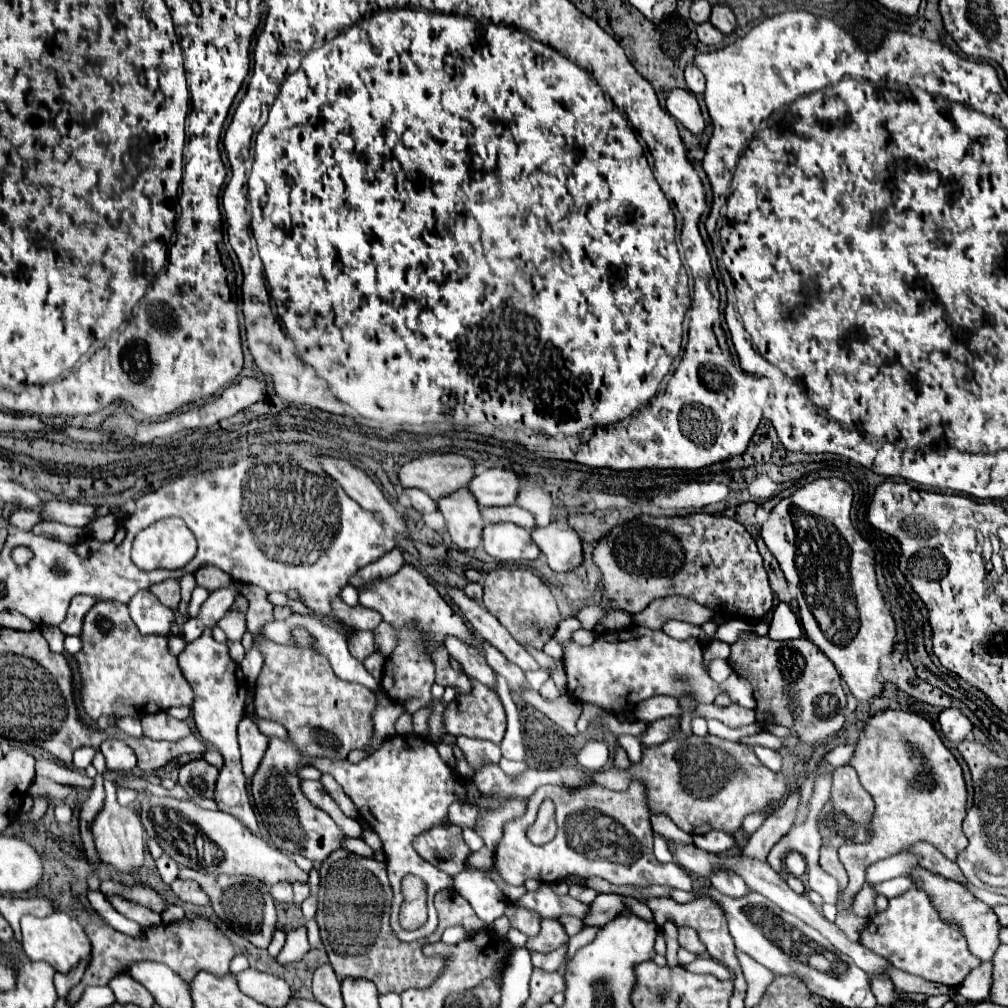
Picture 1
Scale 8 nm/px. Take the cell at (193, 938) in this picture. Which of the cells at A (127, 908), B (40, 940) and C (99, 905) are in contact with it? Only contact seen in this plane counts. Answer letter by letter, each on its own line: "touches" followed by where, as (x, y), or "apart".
A: touches (152, 923)
B: touches (88, 940)
C: touches (116, 929)

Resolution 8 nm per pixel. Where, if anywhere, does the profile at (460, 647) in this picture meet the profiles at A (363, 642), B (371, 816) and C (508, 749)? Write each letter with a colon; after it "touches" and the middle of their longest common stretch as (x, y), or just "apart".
A: apart
B: apart
C: touches (496, 680)

